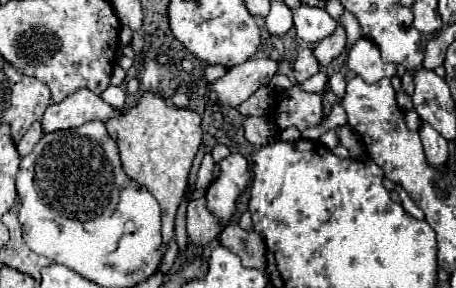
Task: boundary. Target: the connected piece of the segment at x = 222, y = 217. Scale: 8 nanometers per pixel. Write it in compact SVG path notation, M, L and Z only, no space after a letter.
M235 153L221 161L221 175L207 189L207 207L219 221L227 221L235 213L235 201L249 177L249 163L243 155Z

